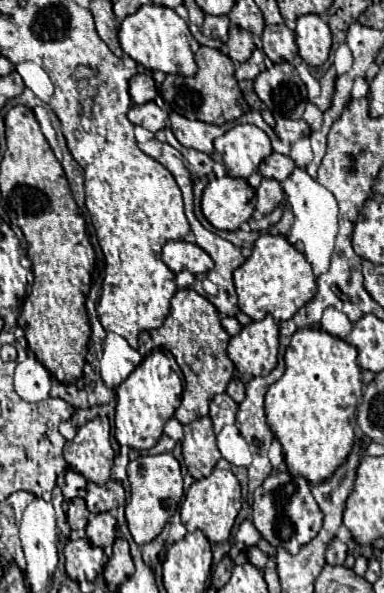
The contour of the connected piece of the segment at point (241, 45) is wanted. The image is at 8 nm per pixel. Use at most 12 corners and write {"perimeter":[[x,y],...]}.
{"perimeter":[[232,25],[226,43],[234,63],[246,63],[256,49],[252,33]]}

